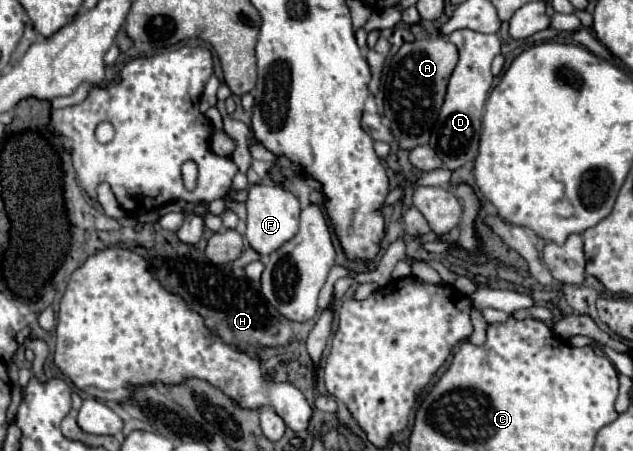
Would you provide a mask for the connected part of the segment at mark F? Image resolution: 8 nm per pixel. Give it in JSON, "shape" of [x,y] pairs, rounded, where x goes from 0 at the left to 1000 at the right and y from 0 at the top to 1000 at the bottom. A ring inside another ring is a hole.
{"shape":[[[403,408],[393,417],[393,439],[390,439],[390,514],[387,528],[393,545],[409,559],[412,568],[422,568],[434,559],[434,550],[444,550],[466,514],[472,510],[472,443],[460,426],[450,426],[438,412],[428,408]]]}

